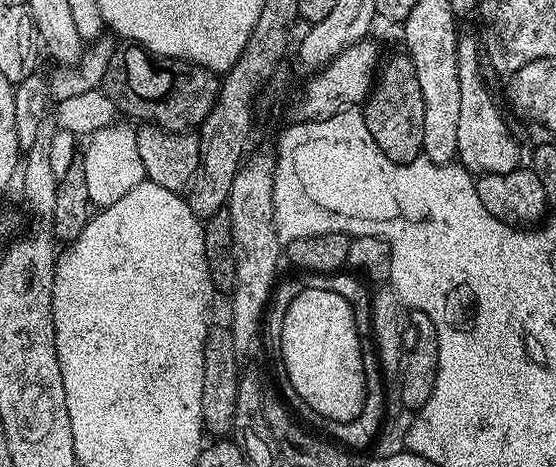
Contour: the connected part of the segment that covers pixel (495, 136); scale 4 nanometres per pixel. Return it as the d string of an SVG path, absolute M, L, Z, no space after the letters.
M463 34L458 40L458 48L456 49L456 65L460 77L460 118L456 132L456 149L458 150L456 159L461 166L475 176L487 175L488 173L512 173L523 162L522 151L518 148L518 143L514 140L514 135L510 132L510 127L506 124L506 119L502 116L497 101L490 96L490 87L486 84L485 77L482 76L478 55L480 59L479 40L477 43L472 36Z

